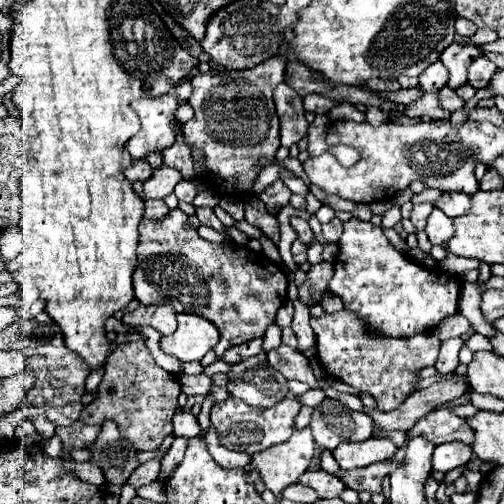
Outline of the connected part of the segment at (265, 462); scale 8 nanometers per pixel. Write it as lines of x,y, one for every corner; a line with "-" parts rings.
309,426
295,430
293,436
265,452
251,456
251,466
261,474
265,488
273,494
279,494
289,484
295,484
297,478
309,468
313,458
313,436

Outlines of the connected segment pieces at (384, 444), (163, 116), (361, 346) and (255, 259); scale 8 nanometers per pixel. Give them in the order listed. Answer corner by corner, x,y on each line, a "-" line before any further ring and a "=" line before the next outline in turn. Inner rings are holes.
369,438
365,442
357,442
357,444
339,444
333,450
333,456
337,460
337,464
347,470
347,468
363,468
375,462
383,462
393,458
397,452
395,444
389,438
=
173,94
159,98
139,98
131,102
131,108
141,118
141,130
125,144
125,150
133,160
139,160
153,150
165,150
173,144
173,120
177,106
179,102
=
345,310
311,318
311,328
317,336
317,356
325,372
365,394
371,394
377,402
377,408
383,412
395,410
403,404
419,380
417,370
435,364
441,345
435,334
419,334
415,338
373,336
365,328
363,320
=
175,208
161,222
141,220
133,288
141,304
173,304
177,312
197,314
215,324
221,346
213,350
221,356
231,346
263,338
267,326
275,322
275,314
285,302
287,274
263,252
253,252
235,242
217,244
203,240
197,230
189,226
187,216

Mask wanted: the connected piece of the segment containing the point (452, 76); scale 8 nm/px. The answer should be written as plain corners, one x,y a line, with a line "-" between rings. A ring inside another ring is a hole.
453,42
449,48
445,48
441,62
449,70
449,88
455,90
467,82
467,68
479,56
483,56
481,46
471,42

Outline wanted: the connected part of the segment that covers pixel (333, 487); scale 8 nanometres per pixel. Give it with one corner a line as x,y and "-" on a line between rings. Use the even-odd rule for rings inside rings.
309,470
299,478
299,484
309,486
317,492
319,498
335,498
345,490
345,484
337,480
337,476
325,472
325,470

